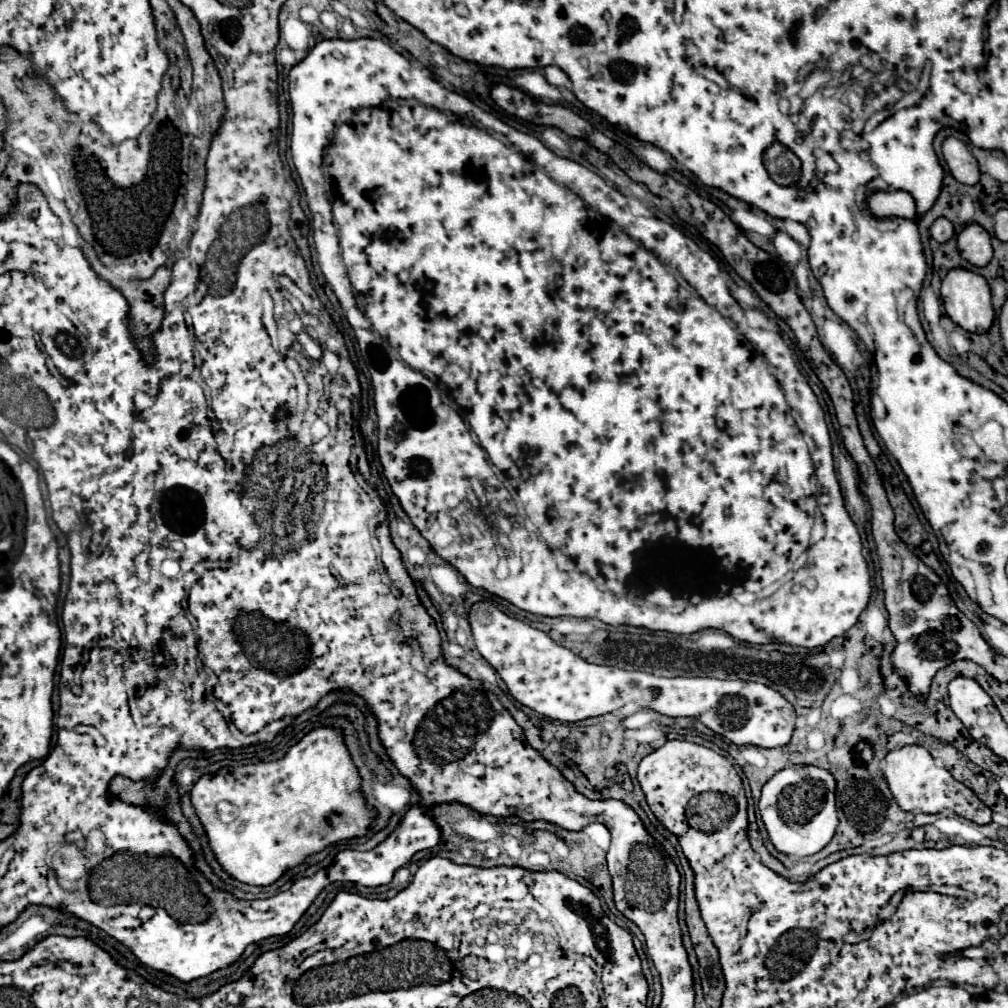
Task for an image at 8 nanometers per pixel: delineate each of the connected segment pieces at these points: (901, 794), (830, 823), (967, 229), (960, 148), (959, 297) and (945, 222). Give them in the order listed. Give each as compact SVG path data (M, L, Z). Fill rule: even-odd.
M902 746L894 748L884 758L884 778L890 786L890 792L898 806L904 812L924 812L924 814L938 814L944 810L952 810L958 816L964 816L976 824L990 824L990 808L964 784L956 782L952 774L938 766L930 752L922 746Z
M816 766L784 768L764 784L758 808L768 838L778 852L804 858L820 852L832 840L834 830L838 826L834 790L836 782L832 774Z
M968 224L958 234L958 250L974 266L986 266L992 258L992 244L988 232L978 224Z
M946 138L942 144L942 154L944 160L952 172L952 176L960 182L960 184L976 184L980 178L980 170L978 170L978 162L976 158L970 154L968 146L958 140L958 138Z
M954 268L946 274L946 278L942 280L942 288L940 288L940 296L942 296L942 304L946 308L946 314L950 316L950 320L960 326L966 332L988 332L992 322L994 322L994 308L990 302L990 286L988 282L974 272L968 272L964 268Z
M938 218L932 226L930 226L930 236L936 240L936 242L946 242L954 236L954 228L952 228L952 222L948 218Z

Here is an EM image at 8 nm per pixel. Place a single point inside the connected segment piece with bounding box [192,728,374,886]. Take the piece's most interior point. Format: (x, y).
(288, 809)

